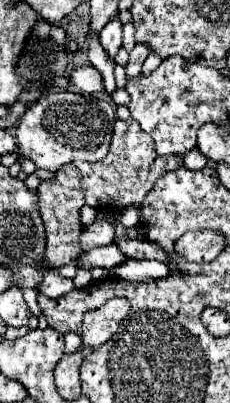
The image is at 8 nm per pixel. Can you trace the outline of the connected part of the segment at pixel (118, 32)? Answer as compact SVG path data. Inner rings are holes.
M118 17L100 33L100 45L104 47L104 51L108 53L108 57L116 57L120 47L122 47L122 23L118 21Z

